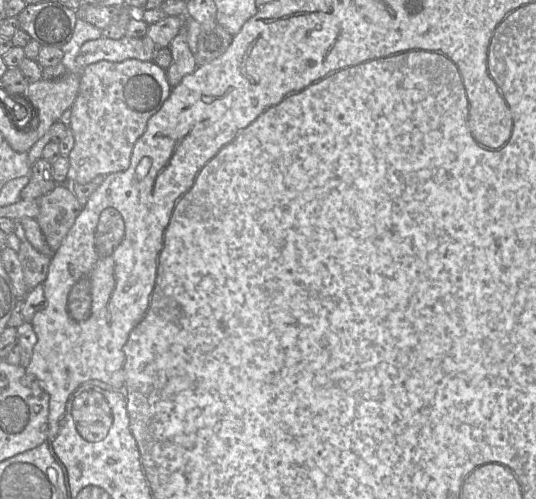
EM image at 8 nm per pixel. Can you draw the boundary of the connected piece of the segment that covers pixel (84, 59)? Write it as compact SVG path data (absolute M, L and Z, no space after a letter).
M146 35L142 38L124 36L114 40L102 36L85 42L76 57L76 64L83 69L101 60L122 62L127 59L153 61L158 51L155 43Z

